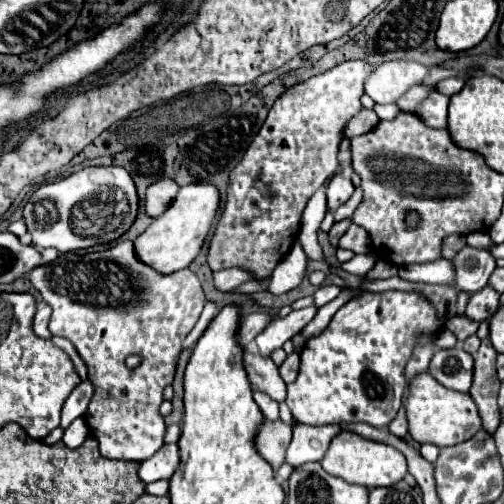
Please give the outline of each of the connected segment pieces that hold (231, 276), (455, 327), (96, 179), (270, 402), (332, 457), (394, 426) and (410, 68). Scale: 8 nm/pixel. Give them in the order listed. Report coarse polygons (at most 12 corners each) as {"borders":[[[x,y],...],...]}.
{"borders":[[[224,269],[214,273],[214,287],[230,291],[250,281],[248,271]],[[466,315],[446,321],[458,343],[478,331],[478,321]],[[86,167],[24,205],[32,245],[110,243],[136,219],[122,167]],[[262,391],[254,401],[266,419],[278,417],[278,403]],[[340,431],[326,473],[366,489],[390,487],[408,471],[384,443]],[[398,411],[396,419],[388,425],[388,431],[396,437],[408,433],[406,413]],[[384,61],[372,69],[364,93],[394,103],[426,77],[418,61]]]}

